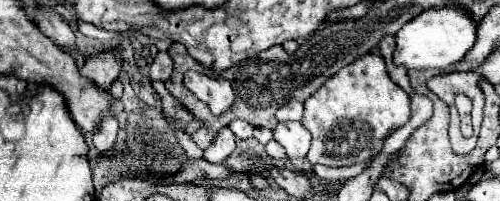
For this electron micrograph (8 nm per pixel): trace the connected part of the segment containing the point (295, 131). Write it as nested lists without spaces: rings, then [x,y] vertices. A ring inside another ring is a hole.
[[[300,121],[278,123],[274,129],[274,139],[286,149],[288,159],[304,159],[310,149],[310,131],[304,129]]]

